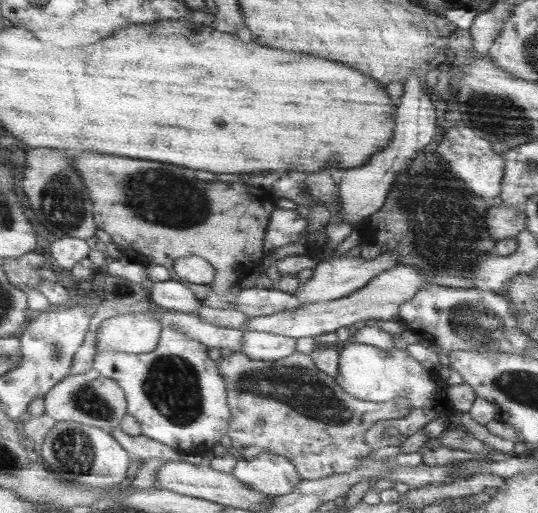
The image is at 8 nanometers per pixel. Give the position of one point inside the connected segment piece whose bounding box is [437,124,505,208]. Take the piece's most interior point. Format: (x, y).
(481, 169)

